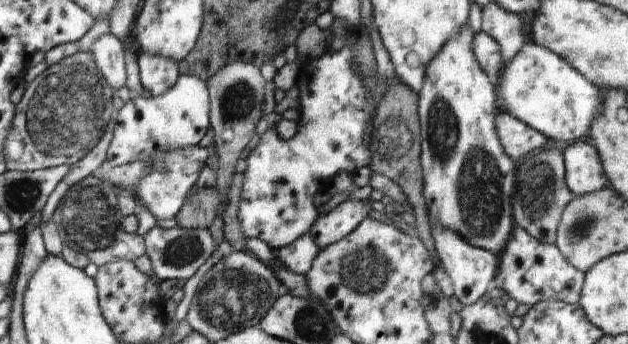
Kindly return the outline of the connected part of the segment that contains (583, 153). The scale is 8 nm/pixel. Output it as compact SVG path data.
M573 142L565 148L562 154L566 171L565 182L567 182L567 188L571 190L574 196L583 196L591 192L598 192L601 188L607 188L609 178L605 175L599 152L595 146L591 146L589 142Z

